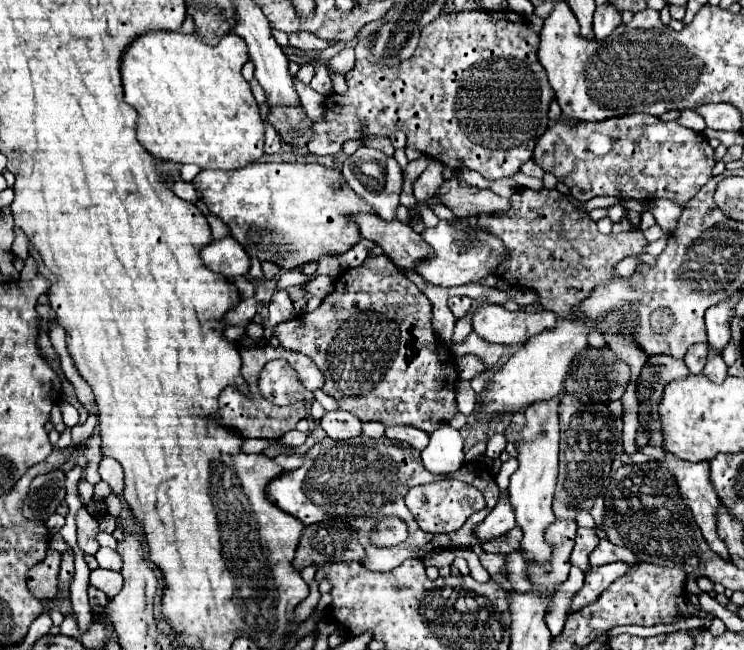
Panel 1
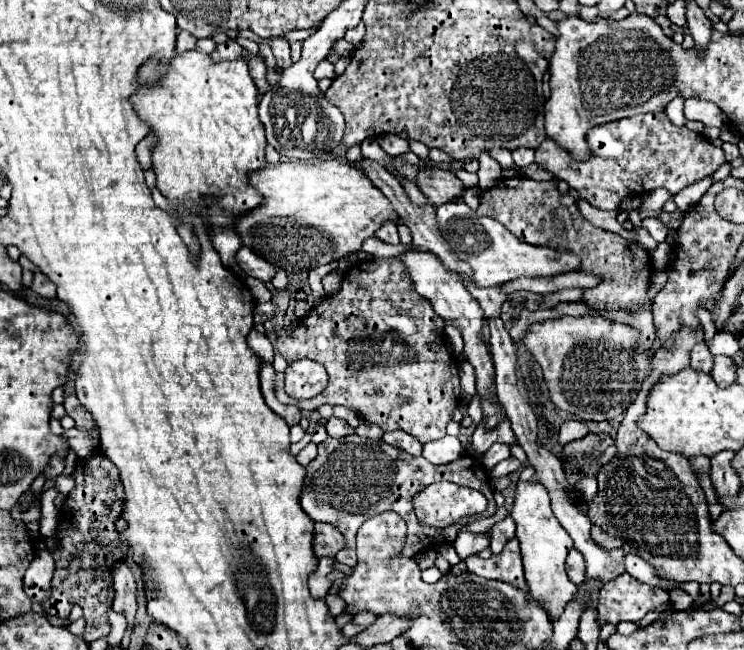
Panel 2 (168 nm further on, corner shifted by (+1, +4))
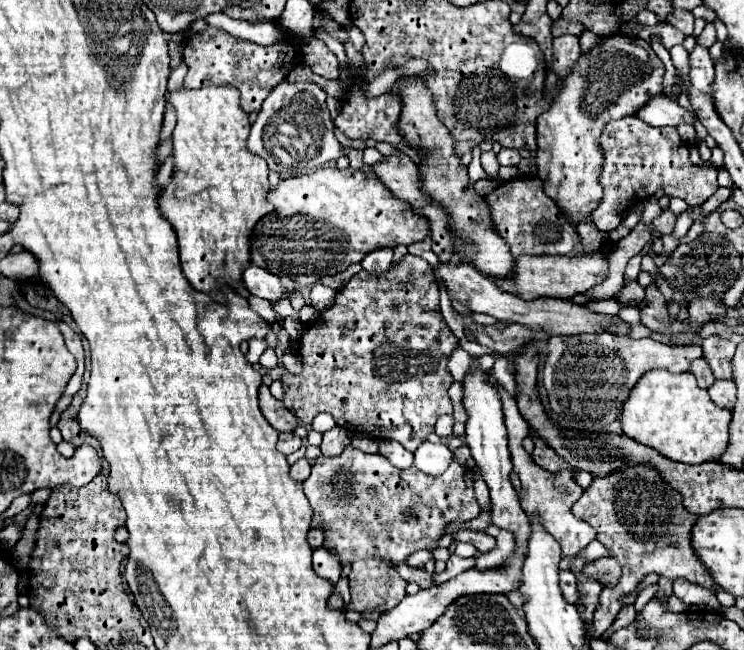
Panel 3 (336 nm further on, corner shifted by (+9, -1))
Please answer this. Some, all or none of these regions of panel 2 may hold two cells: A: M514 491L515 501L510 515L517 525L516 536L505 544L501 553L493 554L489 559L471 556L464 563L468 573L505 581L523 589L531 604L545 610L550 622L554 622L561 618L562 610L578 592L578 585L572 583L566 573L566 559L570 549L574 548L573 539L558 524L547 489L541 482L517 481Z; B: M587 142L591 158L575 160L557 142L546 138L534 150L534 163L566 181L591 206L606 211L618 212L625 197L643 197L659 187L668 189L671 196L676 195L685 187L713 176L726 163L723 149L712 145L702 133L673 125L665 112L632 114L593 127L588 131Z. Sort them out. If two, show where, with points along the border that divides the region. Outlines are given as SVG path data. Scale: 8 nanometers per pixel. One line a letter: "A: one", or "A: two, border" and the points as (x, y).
A: two, border (516, 536), (519, 541), (524, 583), (528, 593), (539, 603), (539, 606)
B: one

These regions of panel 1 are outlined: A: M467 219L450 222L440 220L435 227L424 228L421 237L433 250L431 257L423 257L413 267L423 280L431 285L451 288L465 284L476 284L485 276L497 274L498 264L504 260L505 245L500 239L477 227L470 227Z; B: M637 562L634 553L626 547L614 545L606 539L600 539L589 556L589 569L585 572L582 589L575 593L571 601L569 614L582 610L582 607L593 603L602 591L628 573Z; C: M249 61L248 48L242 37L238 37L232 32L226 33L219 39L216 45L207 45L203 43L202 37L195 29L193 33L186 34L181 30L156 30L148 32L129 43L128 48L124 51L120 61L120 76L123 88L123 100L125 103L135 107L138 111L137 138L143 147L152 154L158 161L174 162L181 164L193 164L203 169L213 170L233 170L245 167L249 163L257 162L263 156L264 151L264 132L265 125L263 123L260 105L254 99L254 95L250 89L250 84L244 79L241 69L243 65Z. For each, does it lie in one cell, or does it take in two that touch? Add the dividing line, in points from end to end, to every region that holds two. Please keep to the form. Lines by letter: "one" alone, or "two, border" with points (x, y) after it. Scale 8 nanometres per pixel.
A: one
B: two, border (632, 565), (624, 560), (613, 560), (589, 568)
C: one

